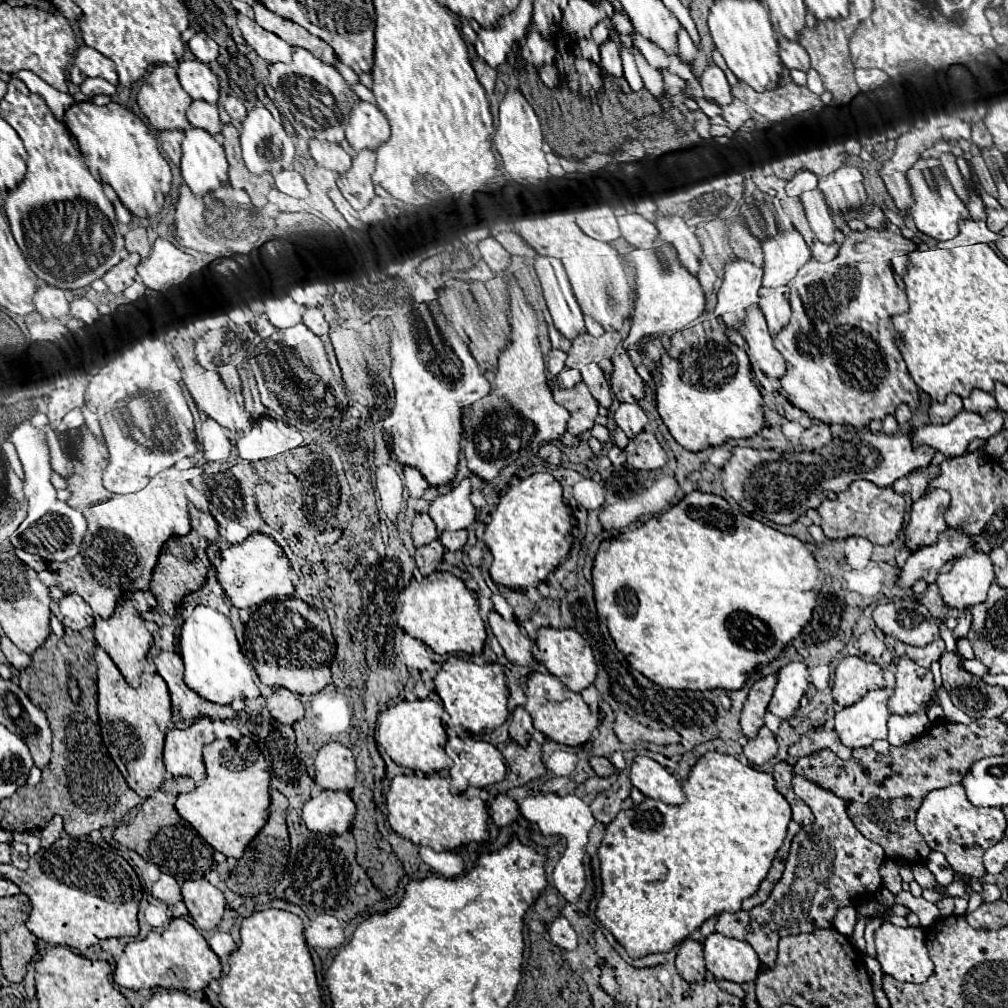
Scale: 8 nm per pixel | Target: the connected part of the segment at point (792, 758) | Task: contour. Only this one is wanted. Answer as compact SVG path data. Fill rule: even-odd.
M817 726L817 728L809 728L801 736L801 740L789 748L789 764L795 764L797 760L809 754L817 754L817 750L833 750L839 758L853 756L853 750L849 750L847 746L841 746L841 740L837 738L837 732L833 728Z

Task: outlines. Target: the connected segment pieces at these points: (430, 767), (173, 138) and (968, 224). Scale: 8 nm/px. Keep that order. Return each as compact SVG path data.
M403 700L379 714L375 740L379 746L385 748L385 752L395 764L411 770L421 770L425 774L439 772L451 766L451 758L443 750L447 742L447 734L441 724L441 714L443 708L433 700L415 700L415 702Z
M179 130L159 134L159 142L173 164L179 164L179 160L181 160L181 140L183 140L183 132L179 132Z
M969 218L969 220L965 220L965 222L961 222L961 226L959 226L959 236L957 236L957 238L953 238L953 240L949 240L949 242L939 242L937 246L939 246L939 248L953 248L953 246L977 244L977 242L989 244L989 242L995 242L995 240L999 240L999 238L1001 238L1001 234L991 232L985 222L979 222L979 220L971 220L971 218Z

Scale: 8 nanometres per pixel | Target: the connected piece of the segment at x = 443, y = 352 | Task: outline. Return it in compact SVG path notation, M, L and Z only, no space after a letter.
M433 302L433 318L443 338L441 344L415 344L413 326L407 324L405 310L389 316L387 330L391 336L391 378L395 384L395 408L385 420L385 432L391 436L391 458L403 466L417 468L429 484L447 484L457 474L457 460L461 450L461 410L485 398L491 392L487 378L481 374L477 360L461 342L453 324L441 314L439 304Z

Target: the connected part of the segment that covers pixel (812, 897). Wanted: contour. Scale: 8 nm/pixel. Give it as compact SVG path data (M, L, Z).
M801 776L793 778L793 790L813 810L815 822L795 834L783 878L775 884L765 904L749 912L723 912L717 922L719 934L749 942L763 966L775 964L779 938L831 928L839 906L857 908L873 900L883 886L879 868L885 862L885 852L855 828L847 812L849 802Z

